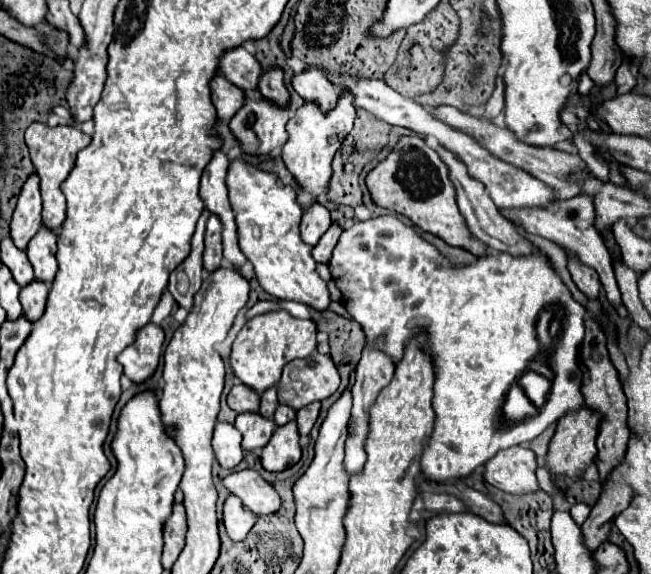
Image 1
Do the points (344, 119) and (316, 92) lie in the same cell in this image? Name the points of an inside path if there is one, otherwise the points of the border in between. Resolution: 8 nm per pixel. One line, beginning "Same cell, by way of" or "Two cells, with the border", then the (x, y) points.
Two cells, with the border (305, 103), (317, 105), (325, 115), (328, 115), (328, 112), (331, 112), (336, 107), (340, 94)

